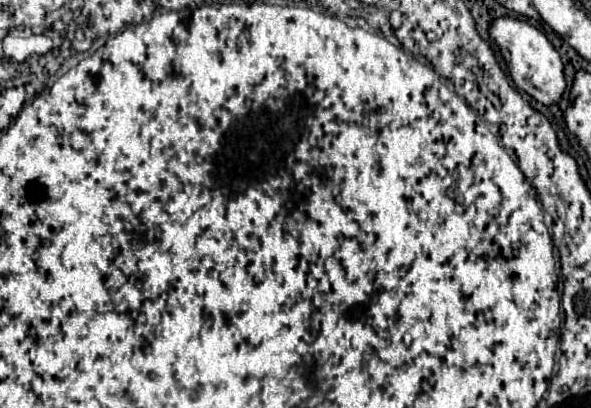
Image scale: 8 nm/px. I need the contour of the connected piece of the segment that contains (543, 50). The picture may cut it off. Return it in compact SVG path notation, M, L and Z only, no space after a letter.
M499 18L491 24L489 28L491 38L499 44L507 64L511 78L519 90L525 90L529 96L533 96L537 102L551 106L561 100L565 94L567 82L565 82L565 66L561 62L559 52L551 44L551 40L537 30L535 26L527 24L525 20L515 20L515 18Z

